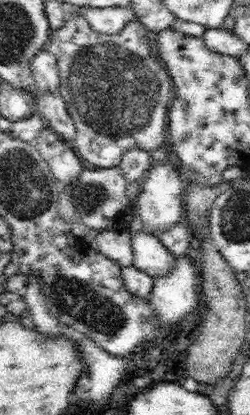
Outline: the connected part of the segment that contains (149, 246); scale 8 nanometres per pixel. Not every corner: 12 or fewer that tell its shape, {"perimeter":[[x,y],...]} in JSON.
{"perimeter":[[132,233],[133,265],[155,279],[175,256],[156,235]]}

